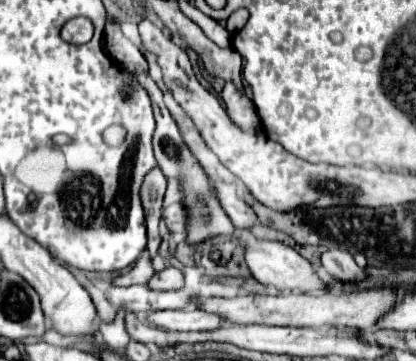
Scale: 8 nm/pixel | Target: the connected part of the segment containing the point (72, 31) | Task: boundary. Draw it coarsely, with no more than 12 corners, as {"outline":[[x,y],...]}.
{"outline":[[74,17],[60,35],[68,43],[90,41],[94,27],[88,18]]}

